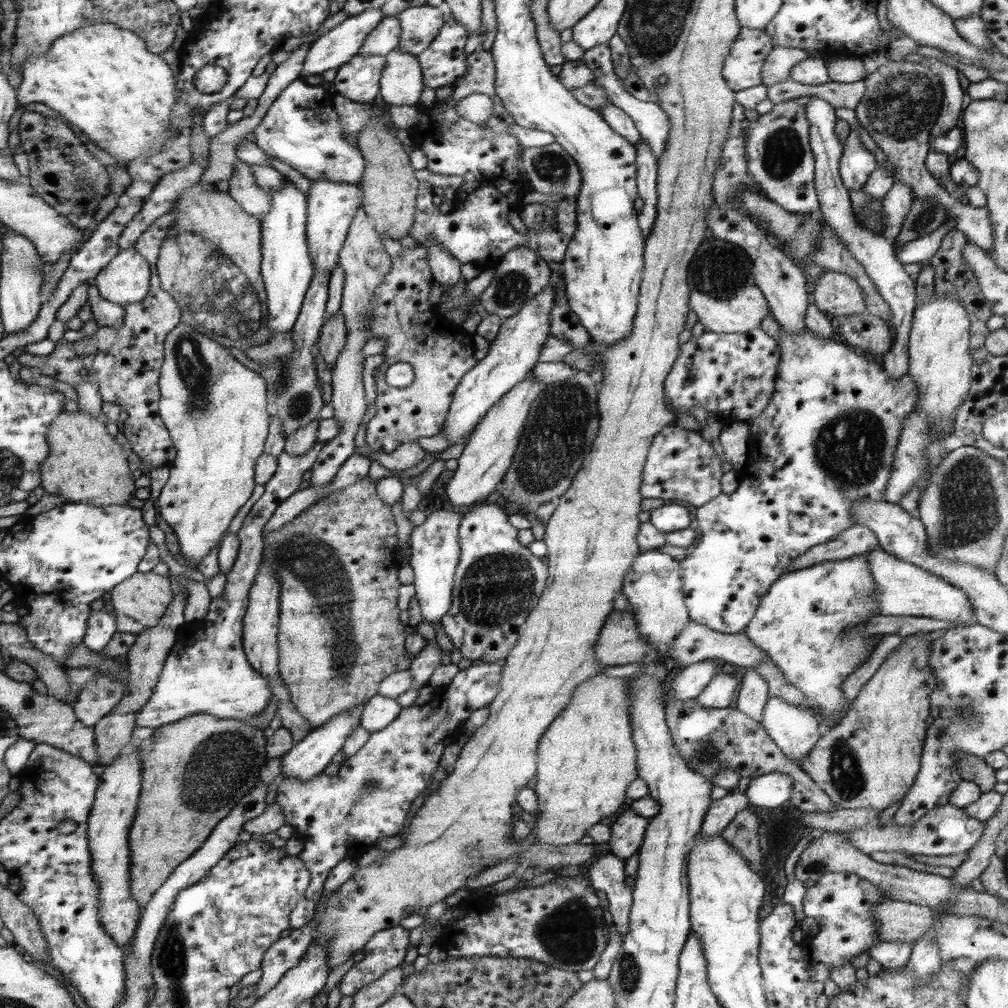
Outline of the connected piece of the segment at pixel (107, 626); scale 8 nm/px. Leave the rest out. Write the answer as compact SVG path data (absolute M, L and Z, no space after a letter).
M92 606L88 615L87 632L83 638L83 643L90 650L102 650L110 639L116 634L116 620L114 615L106 611L102 606Z

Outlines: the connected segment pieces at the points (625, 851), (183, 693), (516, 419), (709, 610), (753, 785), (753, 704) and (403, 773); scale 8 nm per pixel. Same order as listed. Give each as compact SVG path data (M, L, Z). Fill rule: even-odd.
M626 807L618 820L614 822L614 826L610 828L611 839L606 843L610 844L612 854L626 862L630 856L639 852L648 822L648 818Z
M316 441L308 452L301 455L290 454L282 451L277 456L279 468L276 469L272 479L266 482L263 495L254 503L250 512L245 517L242 527L237 533L239 540L239 551L231 572L226 573L226 584L223 593L213 598L210 602L208 612L203 619L186 622L178 628L177 642L171 654L165 660L163 672L158 677L156 687L152 689L152 695L146 705L140 708L134 724L140 728L158 729L174 722L180 722L182 718L196 716L196 714L212 714L222 720L250 721L266 710L266 706L272 699L272 690L268 686L268 680L255 670L248 662L246 651L243 649L243 618L247 614L249 606L249 594L259 574L259 566L263 561L263 529L269 518L291 494L294 494L304 482L302 477L306 470L311 470L317 461L320 451L327 445L326 441Z
M532 377L516 383L474 427L472 435L458 460L458 467L448 486L446 494L454 506L477 505L486 502L496 486L503 482L513 461L519 440L523 435L524 425L527 424L531 404L546 388L546 383L535 381Z
M780 326L776 344L781 348L779 368L777 368L776 388L770 404L756 418L744 420L750 427L750 438L746 465L738 471L739 485L731 494L722 493L704 506L696 507L694 518L698 522L698 539L690 548L688 556L680 560L681 577L683 578L684 602L689 618L705 624L708 628L721 633L742 634L748 623L753 619L760 599L770 586L789 570L789 564L809 548L835 539L840 533L855 524L851 518L851 506L856 501L884 501L884 489L890 480L893 454L900 438L902 419L906 418L915 408L918 396L916 379L910 375L901 378L890 378L884 367L878 362L868 361L858 355L852 347L839 339L816 339L814 333L804 328L798 333L788 333Z
M778 771L752 777L745 790L750 808L778 808L790 800L793 794L793 780L789 774Z
M748 668L744 678L742 678L740 690L738 690L736 709L761 723L768 697L769 691L766 680L762 679L753 668Z
M486 662L480 665L470 665L463 670L456 670L450 685L437 689L429 702L422 706L413 705L402 708L396 720L388 727L370 733L368 743L355 756L344 759L336 776L322 773L305 781L299 778L283 778L277 789L276 801L281 804L286 825L294 828L295 837L304 844L298 858L304 858L306 868L311 872L311 881L305 890L304 898L298 902L292 912L293 929L302 928L315 916L315 908L323 896L326 879L330 871L339 862L342 862L340 860L342 842L346 842L346 840L350 844L366 842L366 846L372 846L372 842L376 842L384 836L396 836L402 832L412 802L434 781L432 773L438 768L444 749L455 744L455 738L472 712L488 707L498 695L502 677L501 667L501 662L492 664Z

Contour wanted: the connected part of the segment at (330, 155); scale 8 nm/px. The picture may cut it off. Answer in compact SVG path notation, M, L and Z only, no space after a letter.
M305 77L295 80L281 92L253 133L254 142L266 154L285 162L307 179L330 179L357 185L362 181L366 159L359 147L348 142L343 134L331 95L311 85Z

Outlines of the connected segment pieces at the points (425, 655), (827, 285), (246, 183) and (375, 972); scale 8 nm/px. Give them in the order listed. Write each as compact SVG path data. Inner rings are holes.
M426 643L425 647L411 660L409 671L414 678L414 688L420 689L427 686L434 671L446 660L438 644Z
M826 271L814 283L811 300L822 311L837 317L862 314L865 296L860 285L848 274Z
M241 160L236 163L235 171L229 182L228 194L232 196L232 199L236 199L244 211L262 222L262 218L272 208L270 193L270 191L260 190L256 186L250 164Z
M398 925L378 931L374 937L370 938L362 948L364 958L360 962L354 963L338 983L341 994L343 996L353 996L367 984L378 980L387 970L402 967L403 953L410 948L408 943L410 931Z

